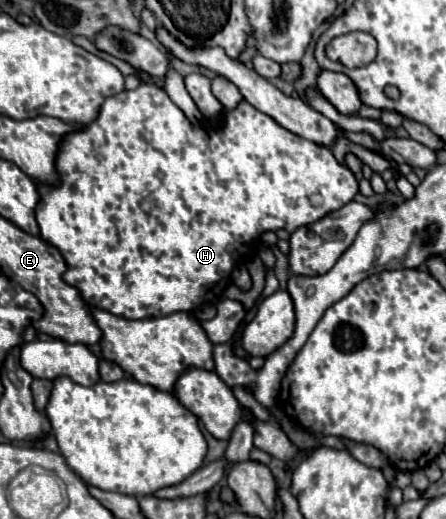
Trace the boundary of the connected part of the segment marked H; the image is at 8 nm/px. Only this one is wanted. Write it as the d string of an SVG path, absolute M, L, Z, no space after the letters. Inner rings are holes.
M141 83L133 91L121 91L113 97L105 99L103 105L99 107L95 121L65 135L65 139L61 139L59 149L57 149L55 167L59 173L59 187L51 185L51 183L41 183L41 181L35 183L37 191L39 191L39 203L37 203L37 211L35 211L39 229L41 229L39 237L45 243L49 243L61 251L61 255L67 263L67 271L65 271L63 279L71 287L77 287L77 291L81 293L81 299L85 299L85 303L89 303L89 307L97 307L97 309L101 307L113 315L121 315L121 317L125 315L125 319L163 317L163 315L171 315L177 311L189 313L201 305L215 306L216 304L209 303L221 301L221 297L223 297L221 291L229 285L229 277L237 265L239 251L245 251L250 255L253 245L267 231L285 229L285 231L293 233L293 231L297 231L297 227L315 223L317 219L323 219L331 211L341 209L359 191L359 185L357 185L357 179L353 177L353 173L345 165L341 165L327 147L315 145L311 141L301 139L295 133L283 129L269 115L257 111L245 99L235 109L229 109L227 115L223 115L223 119L219 119L215 123L207 121L203 125L193 125L185 117L185 113L169 99L169 95L165 93L163 87L145 85L145 83Z

